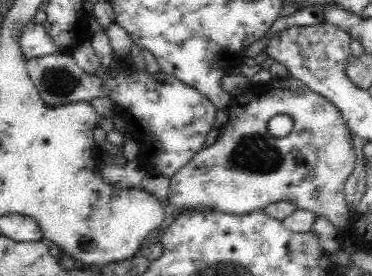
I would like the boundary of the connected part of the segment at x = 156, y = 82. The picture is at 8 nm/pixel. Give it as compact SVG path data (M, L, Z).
M104 30L91 34L89 39L103 67L114 63L128 66L127 72L107 74L102 80L106 94L114 104L115 115L127 123L127 132L138 141L138 164L149 174L175 176L202 149L205 136L213 129L215 105L197 89L163 72L157 76L149 76L145 71L137 72L128 58L113 53Z

